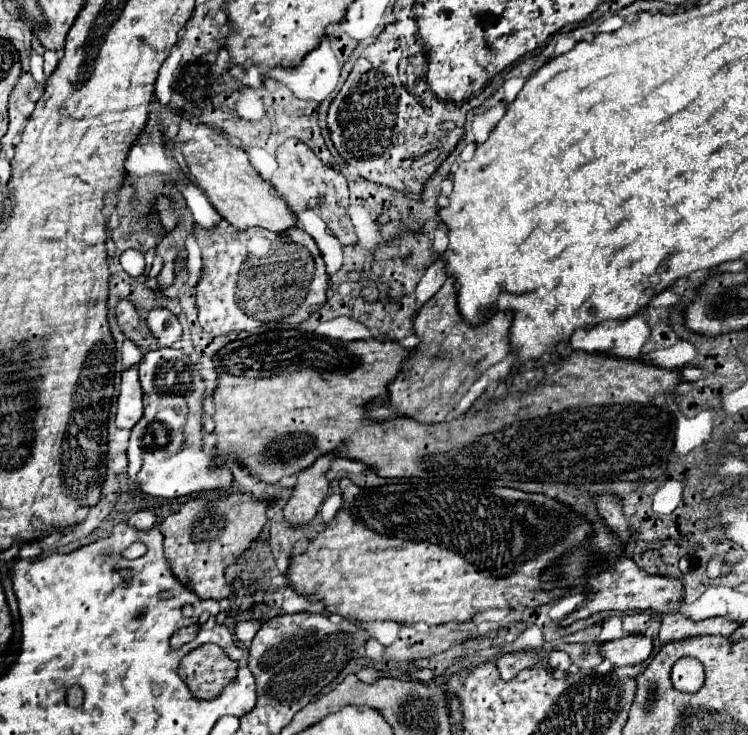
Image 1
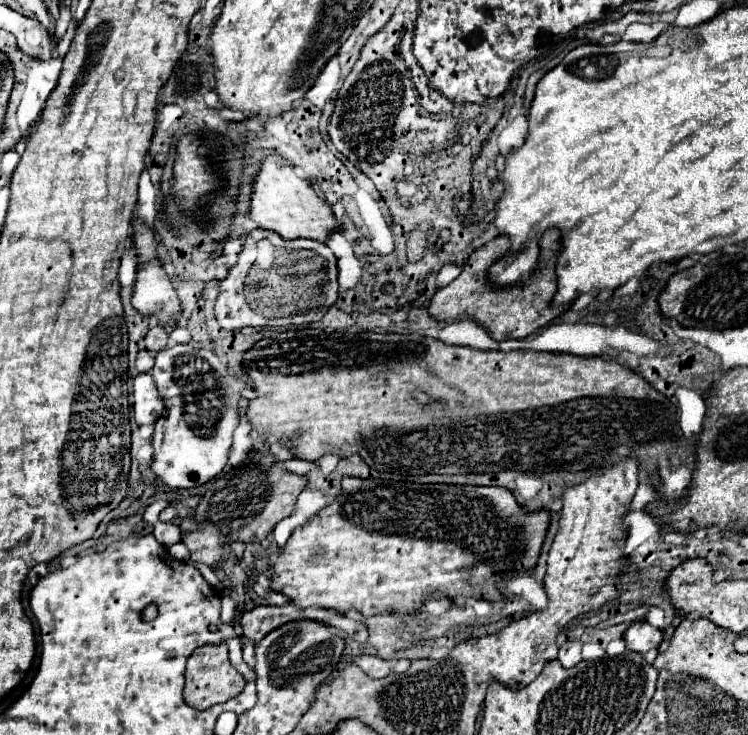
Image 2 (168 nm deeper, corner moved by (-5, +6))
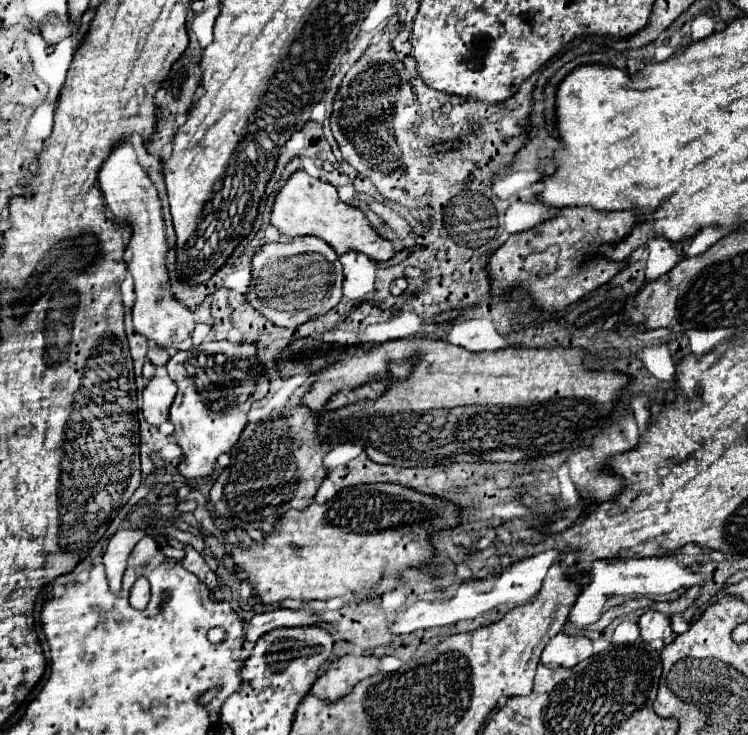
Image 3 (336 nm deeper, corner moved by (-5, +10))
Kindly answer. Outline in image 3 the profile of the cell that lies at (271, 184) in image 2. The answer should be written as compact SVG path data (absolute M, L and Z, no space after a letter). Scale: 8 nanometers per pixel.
M304 169L294 171L288 181L278 191L272 211L270 211L270 223L282 233L282 235L314 235L324 239L332 249L342 255L346 251L360 251L376 261L386 261L394 255L394 247L390 241L382 239L368 223L364 213L358 207L346 205L338 199L336 187L330 183L324 183L316 177L310 177Z

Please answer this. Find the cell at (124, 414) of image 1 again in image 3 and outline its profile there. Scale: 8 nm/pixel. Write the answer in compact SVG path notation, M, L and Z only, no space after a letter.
M152 377L142 393L142 415L150 425L168 421L168 409L174 401L176 385L170 377Z

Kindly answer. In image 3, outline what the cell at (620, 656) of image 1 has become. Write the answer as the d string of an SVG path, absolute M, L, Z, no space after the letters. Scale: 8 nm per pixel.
M646 611L640 617L638 627L640 627L640 637L646 643L656 641L656 639L670 639L670 635L672 635L670 619L658 611Z

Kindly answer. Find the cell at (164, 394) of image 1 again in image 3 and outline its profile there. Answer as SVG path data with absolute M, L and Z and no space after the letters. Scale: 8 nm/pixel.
M210 341L190 351L178 351L176 355L170 357L166 369L170 379L178 385L178 393L170 407L170 423L174 425L174 439L182 449L182 459L176 465L176 471L186 479L208 477L214 471L218 455L230 451L236 445L246 425L246 413L252 401L262 399L268 393L266 371L262 363L258 363L256 359L254 343L228 343L228 341Z

